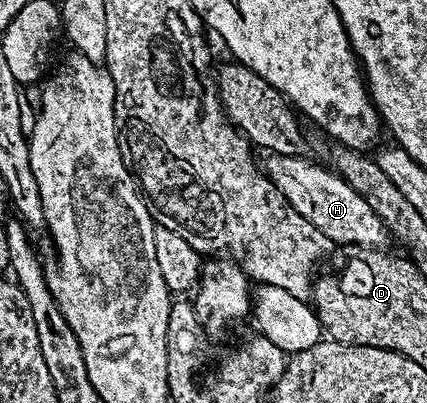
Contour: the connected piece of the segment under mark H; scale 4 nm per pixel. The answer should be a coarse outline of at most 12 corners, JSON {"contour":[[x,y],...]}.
{"contour":[[272,152],[268,179],[337,245],[382,248],[387,227],[334,170]]}

